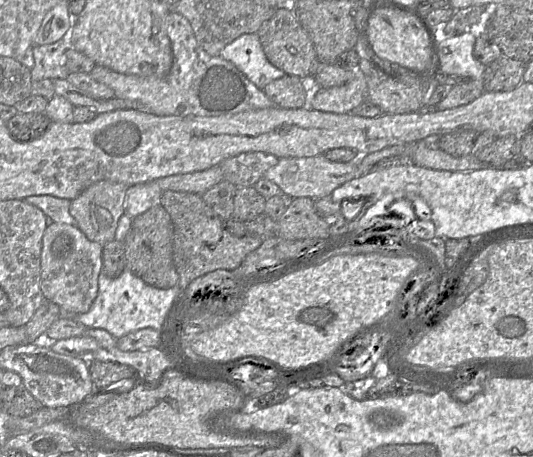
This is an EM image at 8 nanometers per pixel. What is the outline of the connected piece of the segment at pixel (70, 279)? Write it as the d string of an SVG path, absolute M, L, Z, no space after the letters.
M52 222L47 225L40 255L40 288L46 301L55 303L70 314L87 312L98 292L98 277L102 271L102 245L89 240L76 225Z

